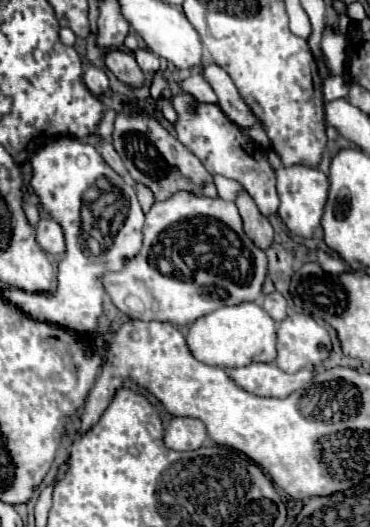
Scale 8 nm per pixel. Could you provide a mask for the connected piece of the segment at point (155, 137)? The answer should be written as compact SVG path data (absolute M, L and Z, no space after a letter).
M121 111L115 121L113 147L123 159L129 177L133 181L145 183L155 193L157 201L167 201L177 191L217 197L211 173L203 167L203 163L199 163L199 159L191 151L187 151L187 147L179 139L163 129L155 117L147 117L141 111Z

